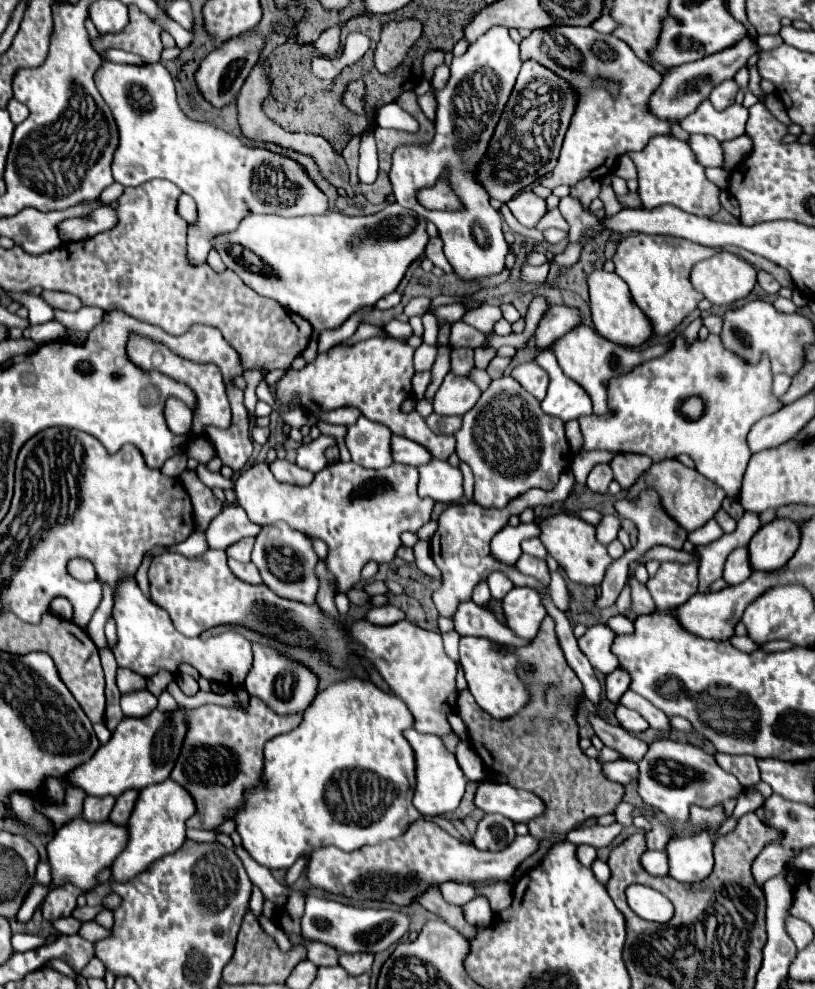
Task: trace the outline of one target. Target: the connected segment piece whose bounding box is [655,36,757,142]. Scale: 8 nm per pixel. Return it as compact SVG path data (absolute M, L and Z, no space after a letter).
M745 36L745 40L741 40L741 44L735 44L733 48L727 48L725 52L719 52L717 56L707 56L705 60L697 60L697 62L691 62L691 64L683 64L683 66L677 66L677 68L671 68L669 74L663 78L661 82L661 88L657 88L655 92L655 114L663 120L671 120L671 130L673 130L673 136L683 140L683 142L689 142L689 134L685 130L681 130L679 122L689 116L691 112L695 112L695 108L709 98L709 92L721 84L723 80L729 80L735 76L735 72L747 64L749 56L757 52L757 44L753 40L749 40Z

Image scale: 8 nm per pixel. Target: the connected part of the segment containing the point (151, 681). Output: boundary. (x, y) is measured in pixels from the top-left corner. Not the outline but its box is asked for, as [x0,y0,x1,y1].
[147,670,175,696]

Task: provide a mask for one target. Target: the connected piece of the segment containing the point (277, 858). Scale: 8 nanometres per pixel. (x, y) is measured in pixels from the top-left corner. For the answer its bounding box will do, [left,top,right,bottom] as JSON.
[232,678,421,870]

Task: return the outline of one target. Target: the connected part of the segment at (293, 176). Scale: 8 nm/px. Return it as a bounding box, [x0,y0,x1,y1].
[97,62,329,266]

